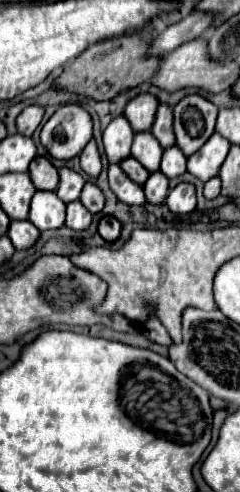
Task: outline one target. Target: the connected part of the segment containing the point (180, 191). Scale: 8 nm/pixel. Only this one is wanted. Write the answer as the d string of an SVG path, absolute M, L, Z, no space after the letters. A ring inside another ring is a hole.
M179 183L175 189L171 189L169 197L167 197L167 207L173 213L185 215L191 213L195 209L195 189L189 183Z

